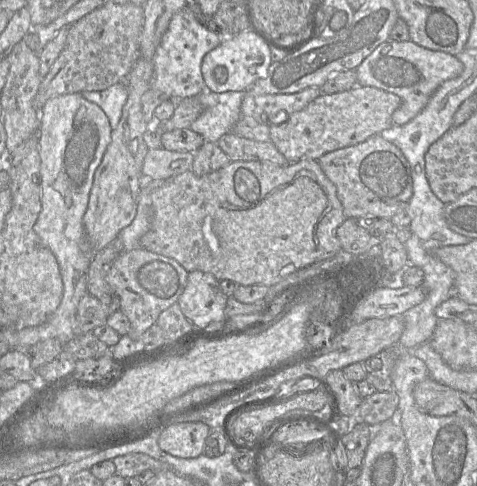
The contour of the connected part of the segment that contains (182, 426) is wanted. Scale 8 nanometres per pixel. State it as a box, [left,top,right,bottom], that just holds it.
[159,422,210,458]

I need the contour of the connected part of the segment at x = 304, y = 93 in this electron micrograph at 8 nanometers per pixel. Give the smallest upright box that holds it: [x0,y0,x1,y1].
[241,87,323,126]

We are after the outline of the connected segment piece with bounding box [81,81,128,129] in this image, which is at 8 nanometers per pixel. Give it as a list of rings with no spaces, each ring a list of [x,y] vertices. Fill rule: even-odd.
[[[126,81],[108,87],[100,91],[84,91],[81,95],[97,104],[108,117],[113,128],[117,126],[122,115],[122,109],[128,98],[128,86]]]

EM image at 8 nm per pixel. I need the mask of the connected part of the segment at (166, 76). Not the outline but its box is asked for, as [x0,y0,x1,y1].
[151,8,223,100]

